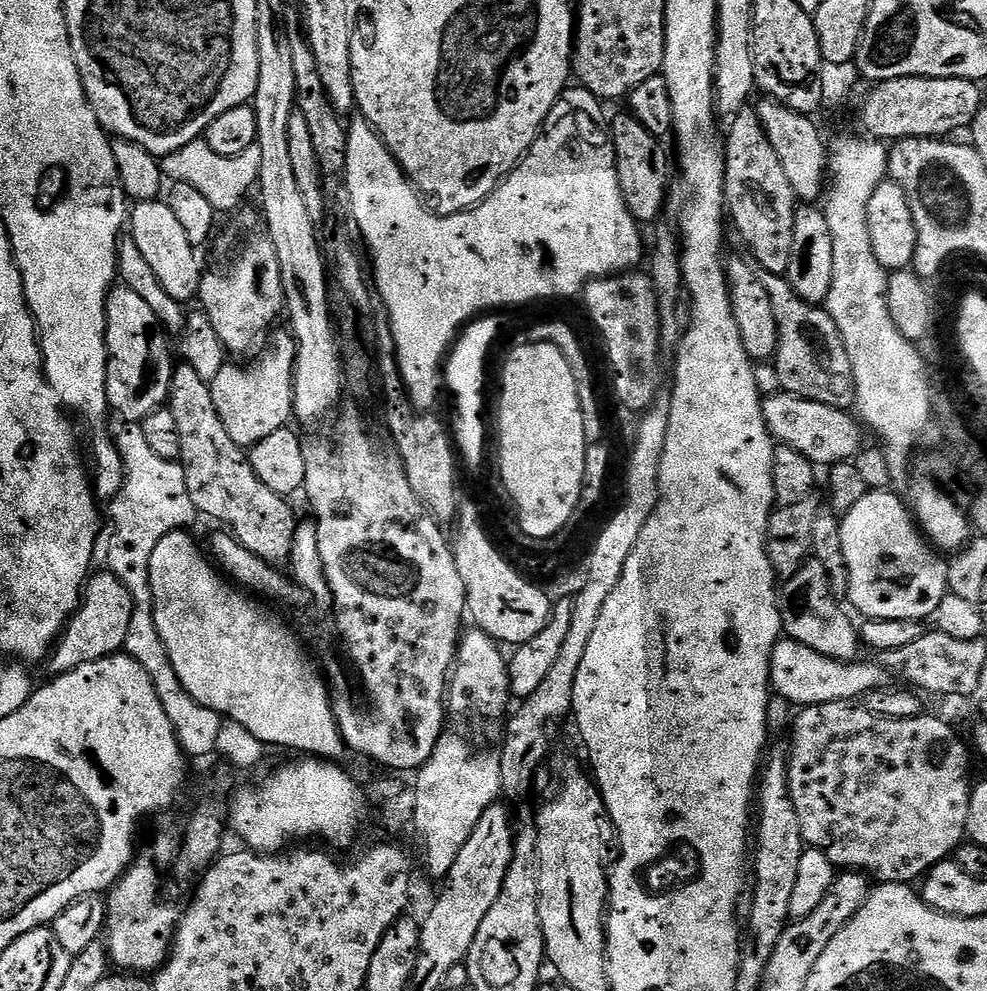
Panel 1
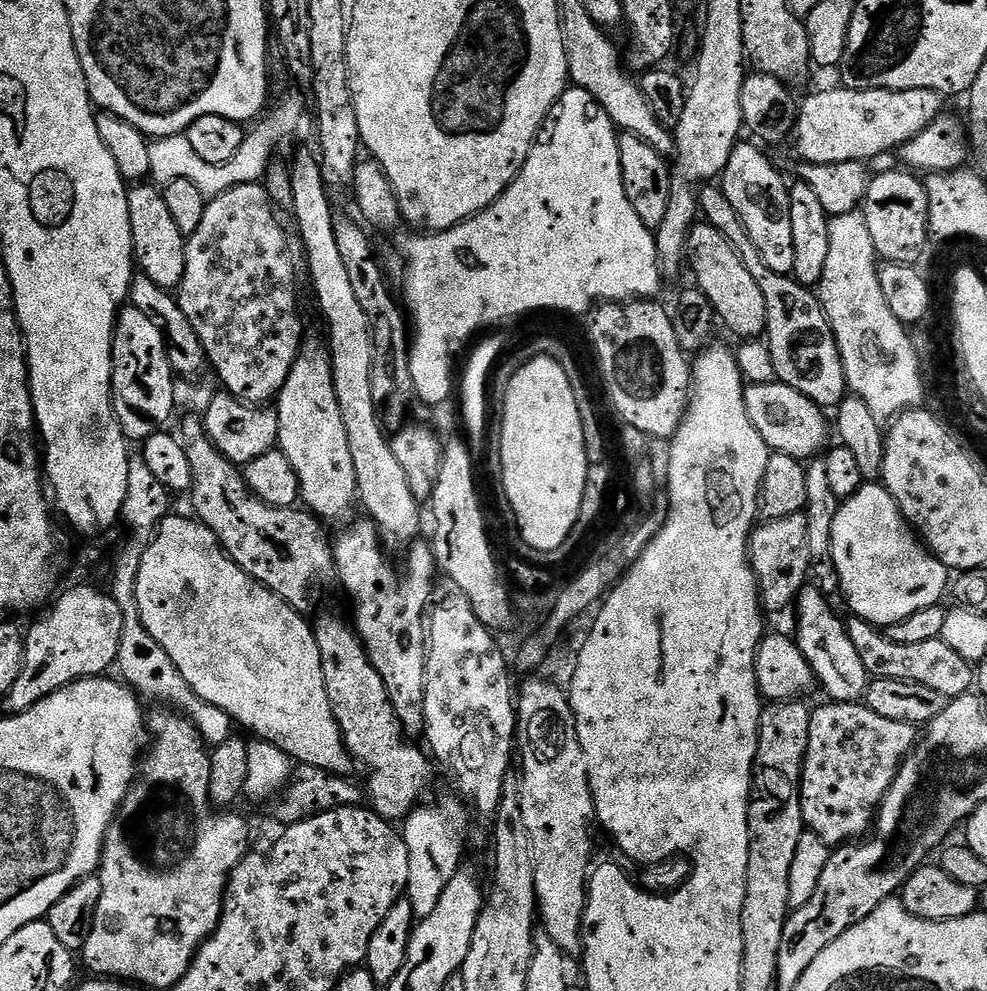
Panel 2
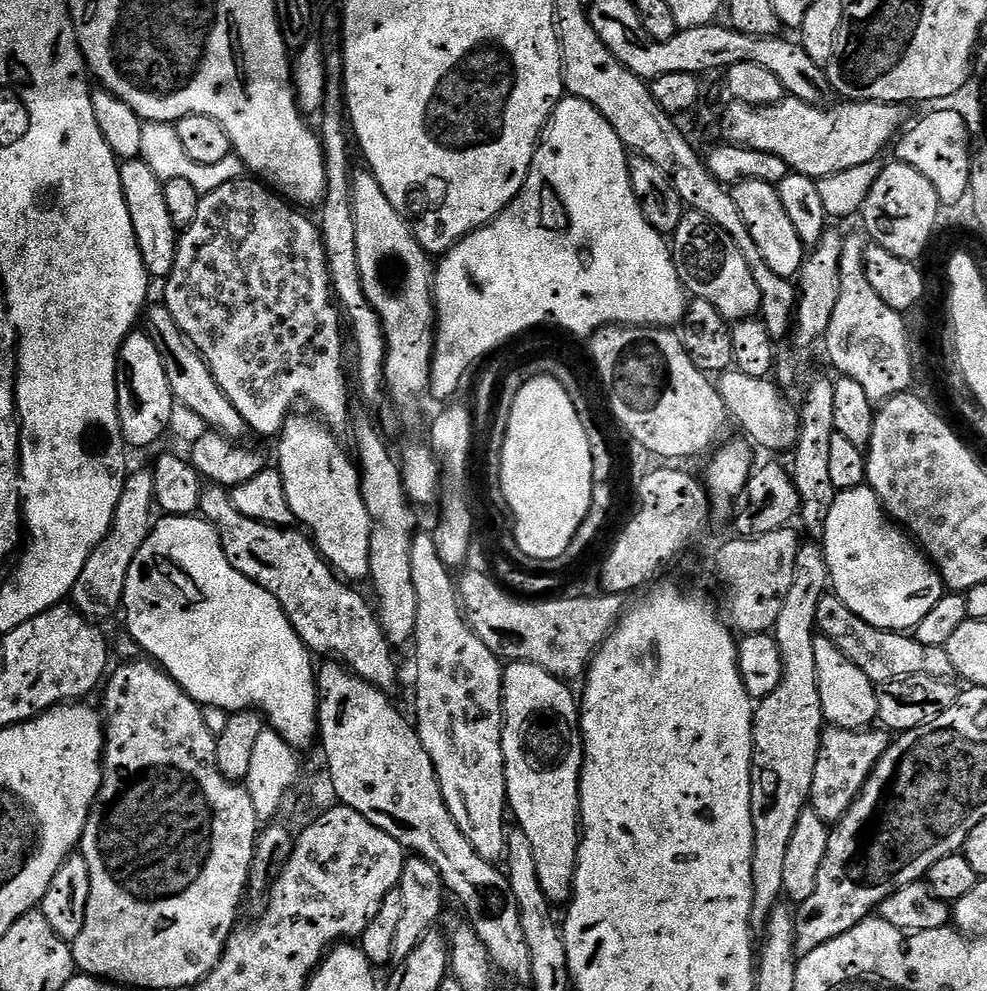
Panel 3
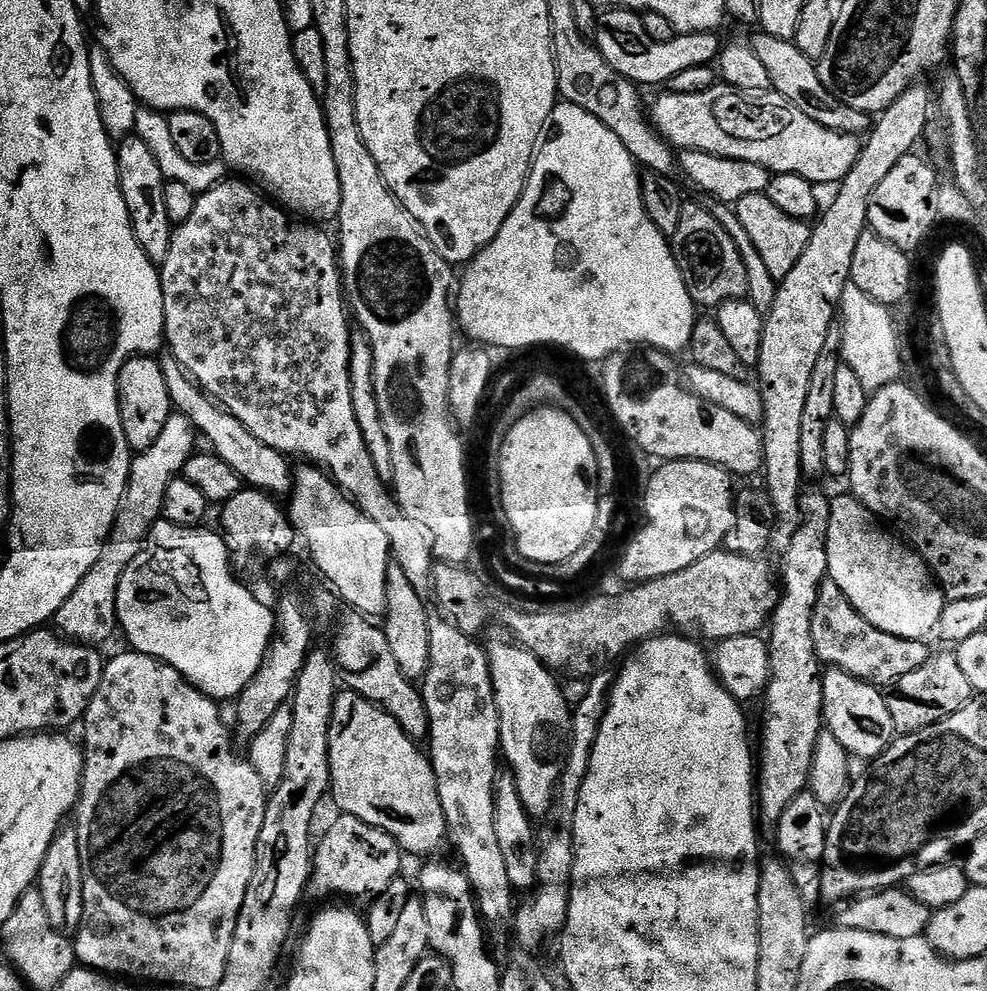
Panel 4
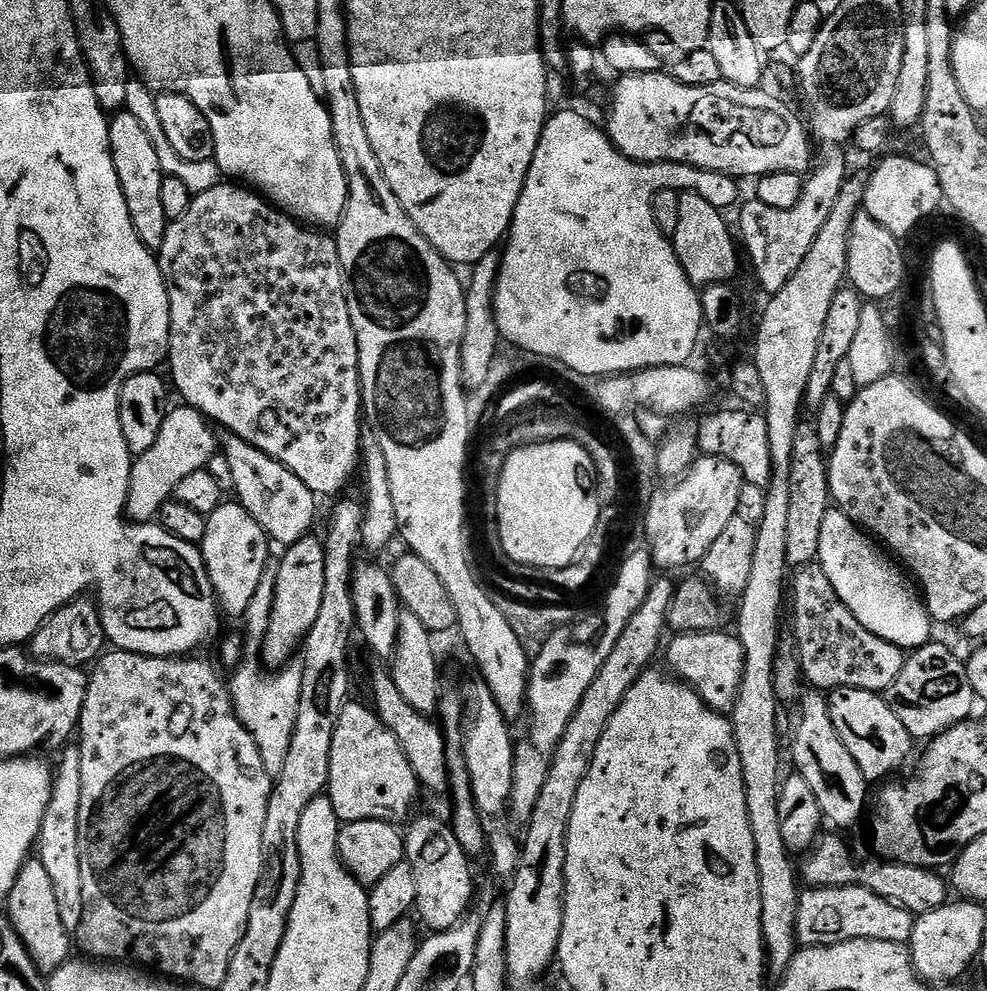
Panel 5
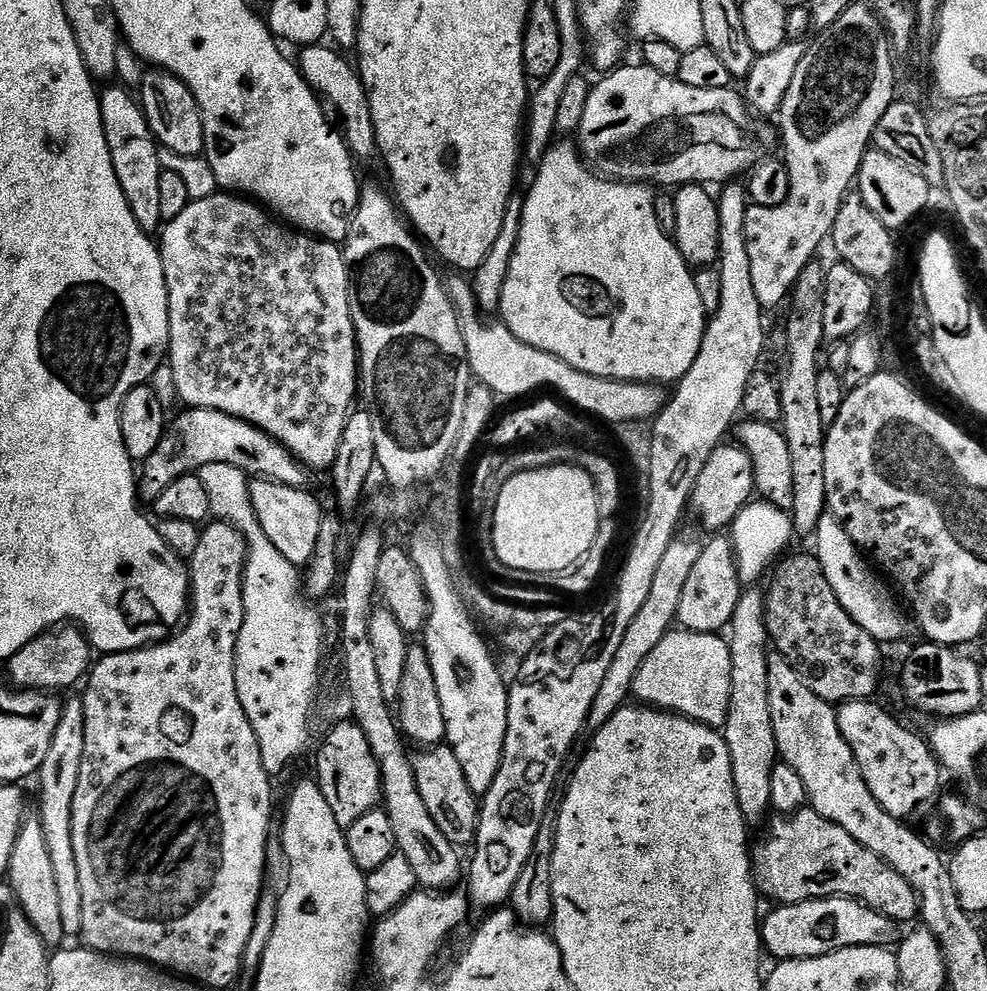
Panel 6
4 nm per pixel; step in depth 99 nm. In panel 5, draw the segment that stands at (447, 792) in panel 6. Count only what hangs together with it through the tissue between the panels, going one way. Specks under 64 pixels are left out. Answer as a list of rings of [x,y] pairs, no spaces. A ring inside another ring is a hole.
[[[391,671],[376,672],[372,676],[372,700],[376,716],[398,738],[398,746],[406,754],[410,762],[410,770],[418,778],[421,789],[425,793],[433,792],[440,796],[449,791],[448,787],[448,743],[444,738],[441,725],[435,719],[424,716],[406,698],[402,698],[402,693],[398,691],[398,686],[394,686],[394,678]]]

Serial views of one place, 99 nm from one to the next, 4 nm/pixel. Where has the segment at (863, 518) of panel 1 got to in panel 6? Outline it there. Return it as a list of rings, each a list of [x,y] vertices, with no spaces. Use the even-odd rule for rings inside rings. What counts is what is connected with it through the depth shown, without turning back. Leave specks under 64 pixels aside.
[[[825,514],[822,522],[818,522],[814,543],[814,554],[819,558],[822,570],[826,574],[826,582],[830,582],[846,614],[850,614],[850,618],[854,618],[854,622],[858,622],[858,626],[862,626],[862,630],[866,630],[866,634],[870,634],[878,642],[902,639],[908,632],[908,624],[910,628],[909,617],[902,611],[899,603],[896,605],[892,601],[893,593],[889,585],[873,571],[864,553],[857,548],[850,534],[846,534],[844,527],[831,514]]]

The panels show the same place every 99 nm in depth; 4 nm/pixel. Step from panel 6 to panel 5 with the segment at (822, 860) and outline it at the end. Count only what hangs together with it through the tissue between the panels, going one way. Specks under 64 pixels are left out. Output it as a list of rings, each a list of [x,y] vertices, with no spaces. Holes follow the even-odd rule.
[[[821,835],[803,860],[804,865],[799,865],[798,876],[808,888],[841,888],[847,884],[859,884],[860,887],[886,898],[886,902],[902,906],[915,917],[930,914],[930,910],[938,910],[950,900],[949,881],[945,877],[943,880],[939,871],[895,862],[876,862],[880,864],[864,864],[861,868],[856,868],[856,860],[848,853],[840,836]]]

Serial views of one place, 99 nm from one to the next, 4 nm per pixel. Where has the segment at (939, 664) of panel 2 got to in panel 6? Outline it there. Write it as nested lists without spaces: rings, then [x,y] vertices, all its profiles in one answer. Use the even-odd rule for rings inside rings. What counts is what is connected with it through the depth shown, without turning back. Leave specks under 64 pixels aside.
[[[800,552],[797,556],[788,554],[775,565],[771,573],[772,585],[766,588],[764,602],[764,621],[768,627],[768,639],[775,651],[794,666],[794,670],[828,704],[839,706],[847,700],[872,700],[880,688],[880,648],[881,645],[838,602],[830,582],[826,582],[826,574],[822,570],[820,560],[815,554],[808,556]]]

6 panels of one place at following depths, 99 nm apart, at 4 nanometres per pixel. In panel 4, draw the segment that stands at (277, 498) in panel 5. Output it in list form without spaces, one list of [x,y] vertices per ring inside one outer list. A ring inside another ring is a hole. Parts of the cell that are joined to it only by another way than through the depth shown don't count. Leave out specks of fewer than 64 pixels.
[[[171,354],[161,355],[159,362],[173,409],[179,415],[185,416],[203,439],[204,436],[208,439],[207,447],[214,455],[222,458],[222,462],[226,462],[226,466],[230,466],[230,470],[234,470],[234,474],[238,474],[240,481],[247,487],[257,488],[258,491],[267,492],[277,498],[287,497],[292,491],[294,475],[293,465],[288,465],[291,464],[289,457],[266,446],[266,442],[258,442],[258,438],[254,438],[254,434],[250,434],[250,430],[246,430],[246,426],[242,426],[242,422],[238,422],[234,414],[227,412],[200,389],[199,384]]]

